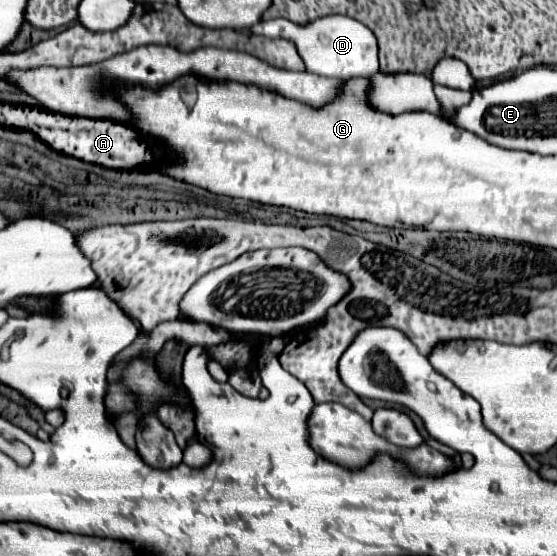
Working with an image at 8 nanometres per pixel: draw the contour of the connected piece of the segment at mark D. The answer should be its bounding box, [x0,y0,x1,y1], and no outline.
[250,16,378,80]

